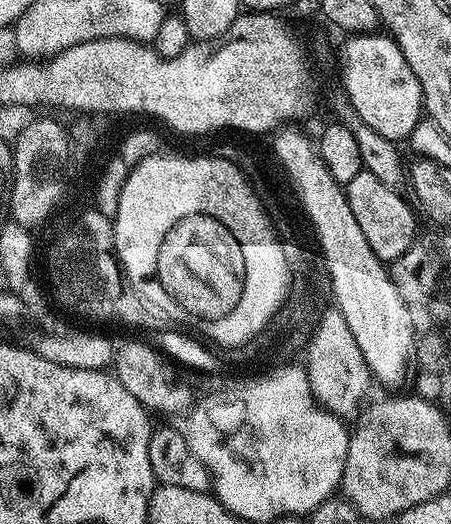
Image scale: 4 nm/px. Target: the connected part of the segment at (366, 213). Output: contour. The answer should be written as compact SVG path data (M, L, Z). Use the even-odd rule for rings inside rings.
M362 170L344 185L345 197L349 200L351 214L355 214L355 222L359 222L359 230L363 230L363 238L367 238L367 246L382 262L392 262L409 248L414 247L417 236L417 220L409 209L406 197L400 192L391 190L375 174Z

